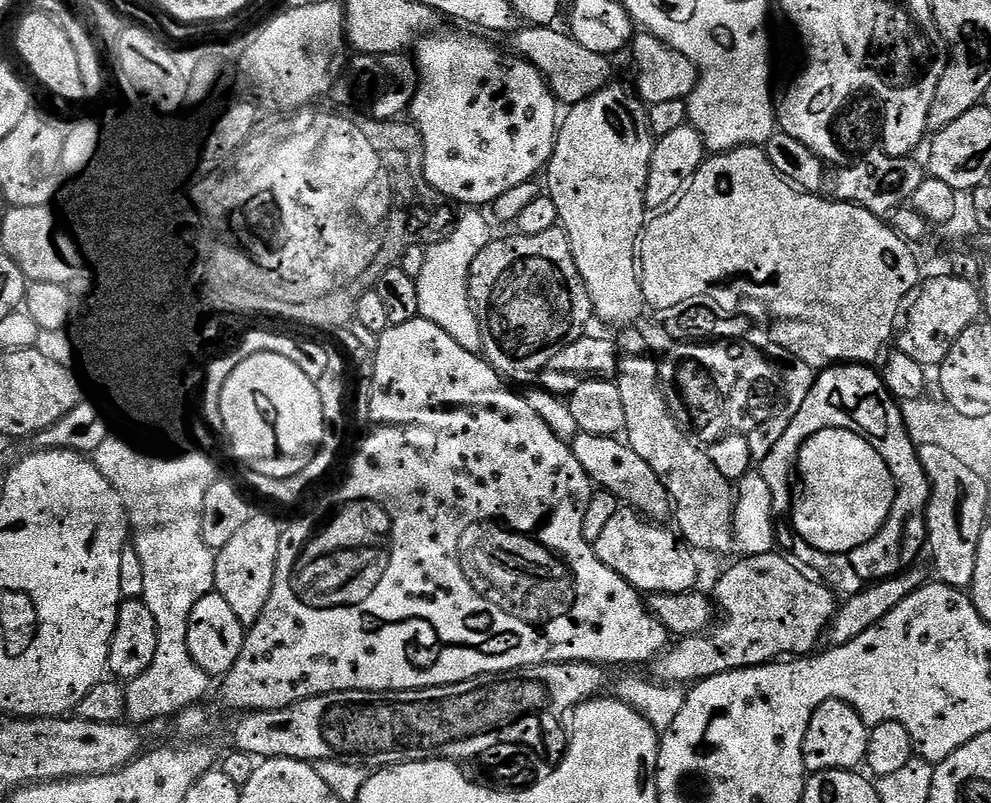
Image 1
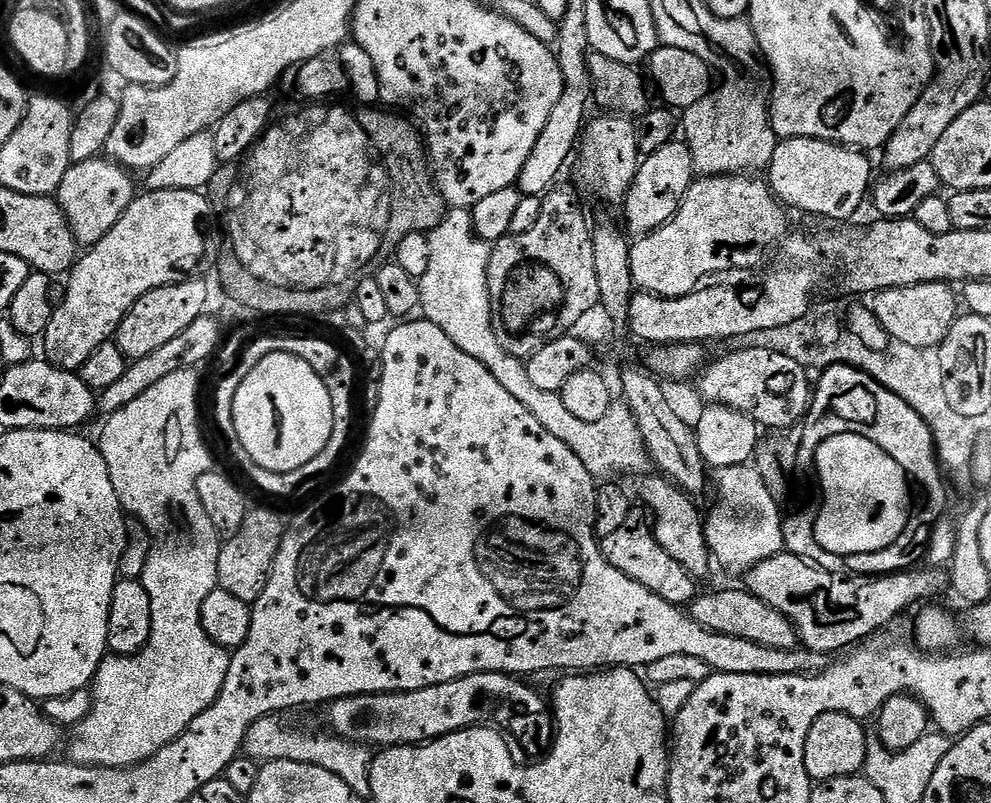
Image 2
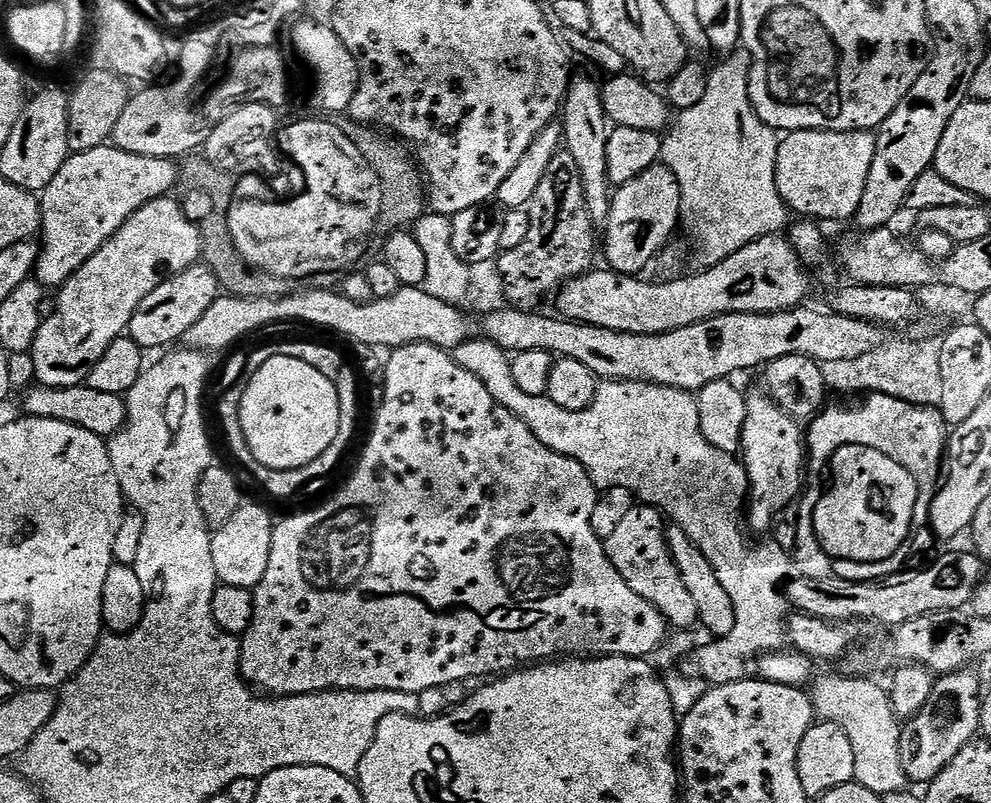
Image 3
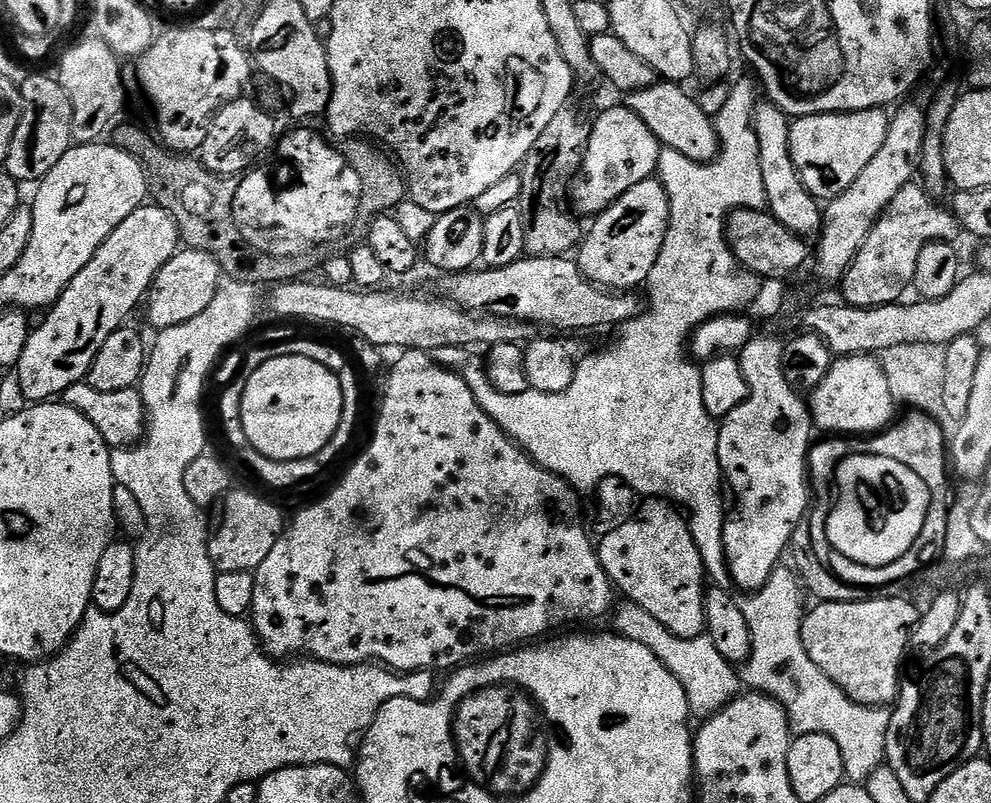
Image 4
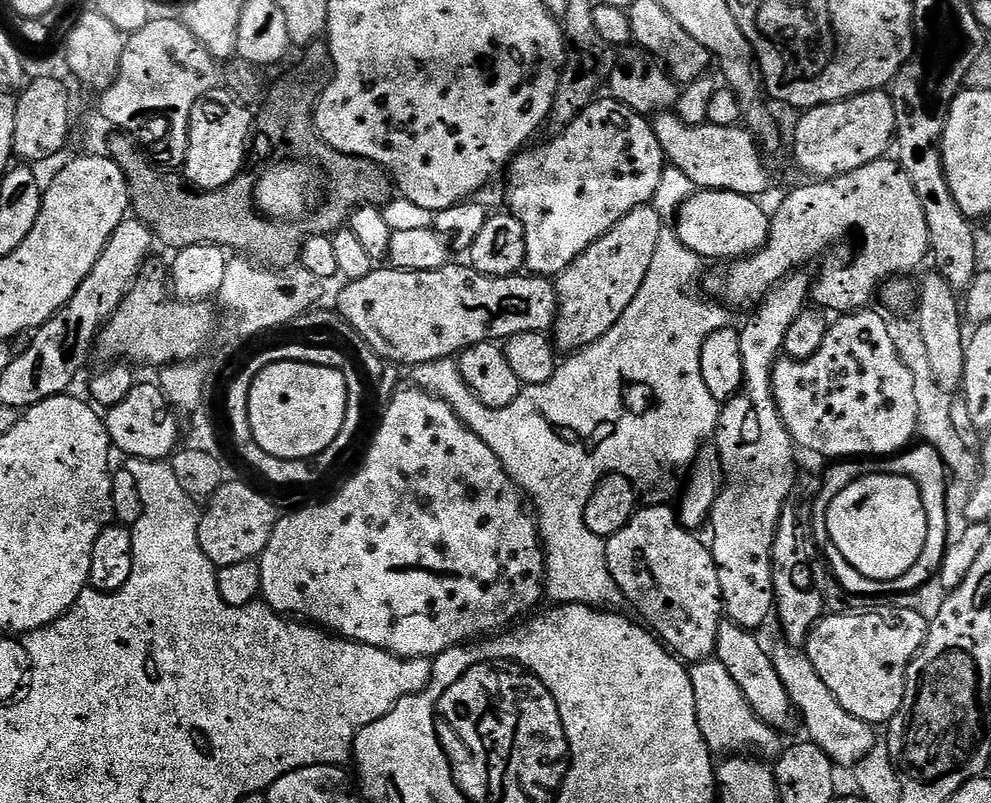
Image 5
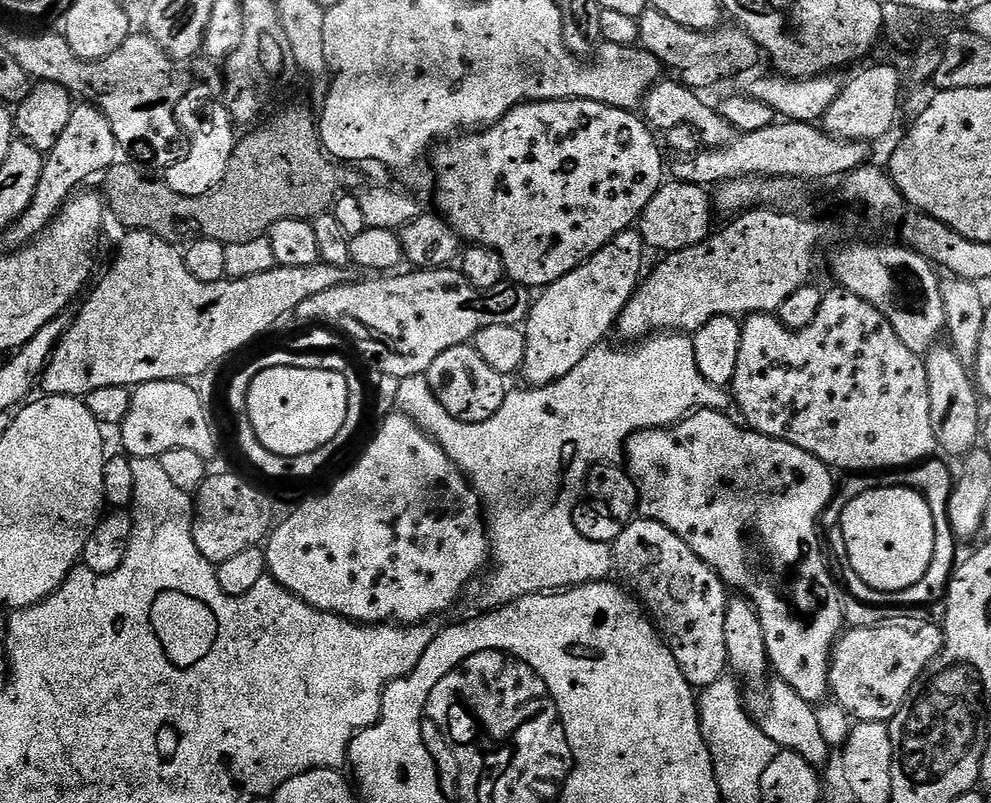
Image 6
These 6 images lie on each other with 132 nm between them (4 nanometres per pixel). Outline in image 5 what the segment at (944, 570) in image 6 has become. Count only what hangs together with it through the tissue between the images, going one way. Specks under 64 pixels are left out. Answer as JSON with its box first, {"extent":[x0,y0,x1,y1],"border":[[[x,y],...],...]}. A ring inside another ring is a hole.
{"extent":[810,442,950,598],"border":[[[916,442],[894,456],[840,458],[829,464],[832,465],[824,472],[824,485],[821,486],[820,493],[816,496],[816,505],[813,503],[810,511],[812,514],[812,539],[817,545],[824,544],[824,556],[828,559],[829,566],[832,567],[831,575],[837,583],[856,598],[857,596],[900,596],[903,592],[918,591],[923,584],[928,584],[931,580],[933,583],[939,577],[940,567],[950,547],[950,539],[948,540],[950,517],[946,506],[950,477],[948,467],[942,462],[942,454],[938,454],[938,450],[934,450],[934,446]],[[873,472],[891,472],[893,476],[910,478],[916,483],[922,494],[922,502],[928,519],[930,554],[921,556],[918,562],[914,562],[914,566],[910,566],[910,570],[906,570],[906,574],[902,574],[902,578],[875,580],[858,574],[858,570],[854,570],[854,566],[850,566],[850,562],[846,562],[846,558],[842,558],[842,550],[838,550],[838,546],[834,546],[826,526],[828,504],[834,502],[834,498],[838,498],[838,494],[842,494],[842,490],[846,490],[846,486],[850,486],[859,476],[867,476]]]}

